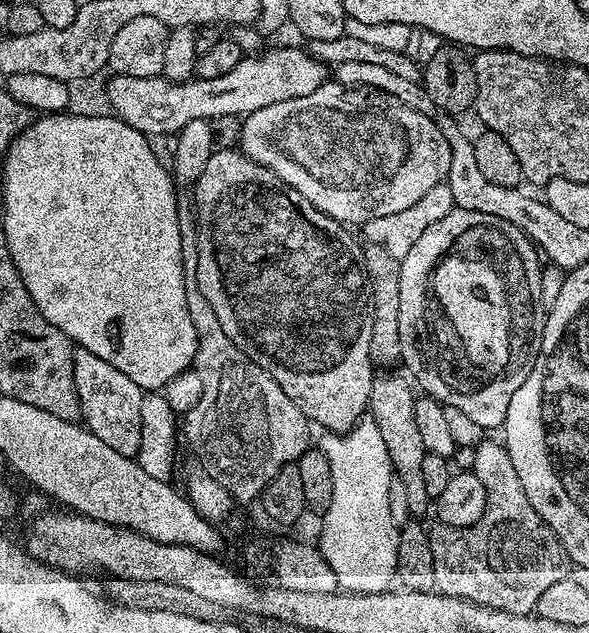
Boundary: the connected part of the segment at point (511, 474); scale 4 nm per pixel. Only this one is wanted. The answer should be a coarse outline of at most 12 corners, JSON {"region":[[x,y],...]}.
{"region":[[505,442],[475,446],[476,525],[429,528],[436,588],[529,615],[571,574]]}

